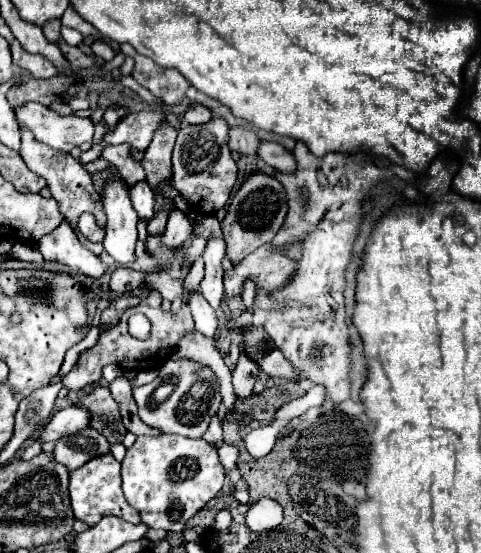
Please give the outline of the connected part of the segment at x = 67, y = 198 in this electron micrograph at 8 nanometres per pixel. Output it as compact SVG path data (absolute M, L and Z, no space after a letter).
M26 128L20 130L22 132L22 148L20 148L20 156L22 160L28 164L28 168L32 172L36 172L38 176L42 176L46 182L48 182L48 188L52 192L52 198L58 202L60 206L60 212L66 216L66 220L70 222L70 226L76 230L78 226L78 216L82 212L90 212L96 216L96 222L100 226L106 226L106 214L104 214L104 208L102 208L102 198L100 194L94 190L94 184L92 184L92 176L82 168L82 164L72 158L68 152L60 152L60 150L54 150L46 144L40 144L38 140L34 140L32 132L28 132Z

